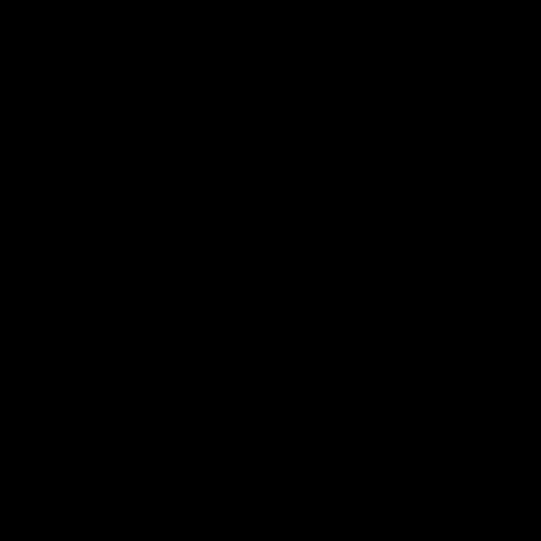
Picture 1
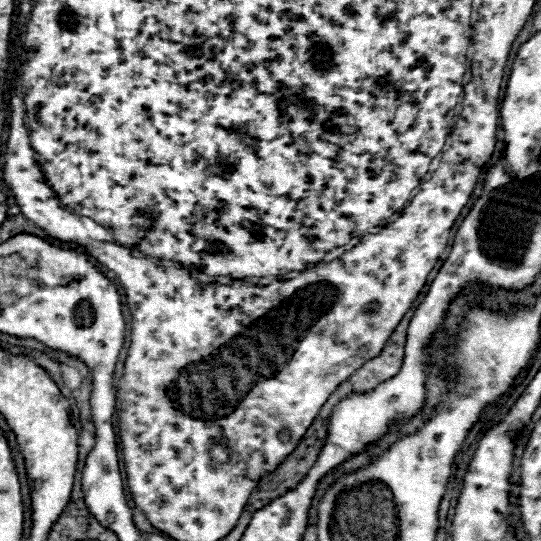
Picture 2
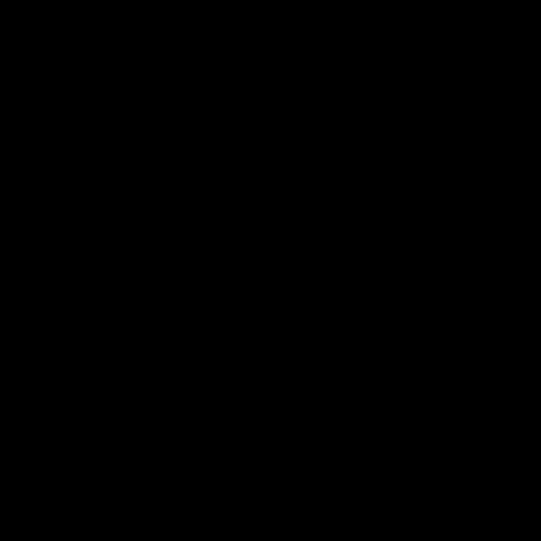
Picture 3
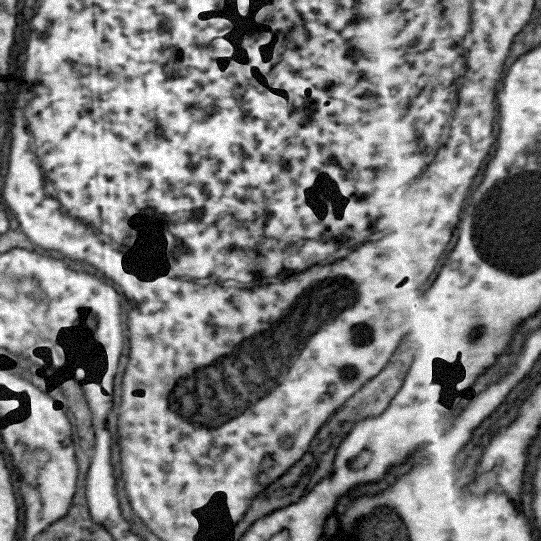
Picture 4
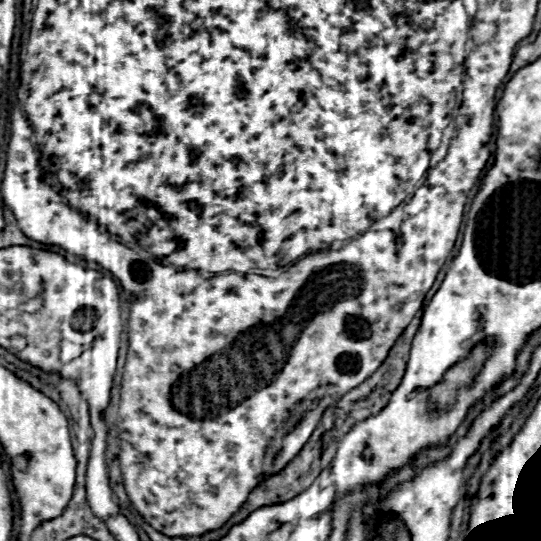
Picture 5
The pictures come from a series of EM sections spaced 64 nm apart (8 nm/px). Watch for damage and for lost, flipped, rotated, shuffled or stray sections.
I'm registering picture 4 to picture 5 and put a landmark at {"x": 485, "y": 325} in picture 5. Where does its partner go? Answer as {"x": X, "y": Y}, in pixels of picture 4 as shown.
{"x": 484, "y": 318}

